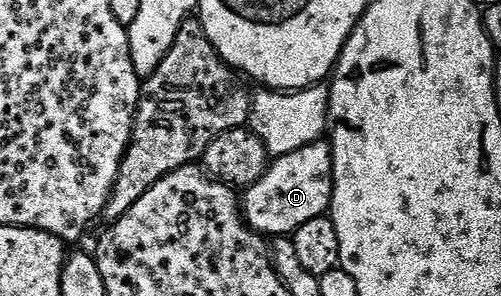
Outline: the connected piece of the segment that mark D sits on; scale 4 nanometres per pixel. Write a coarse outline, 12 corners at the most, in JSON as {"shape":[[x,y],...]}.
{"shape":[[318,140],[276,155],[243,194],[262,236],[324,218],[333,148]]}

